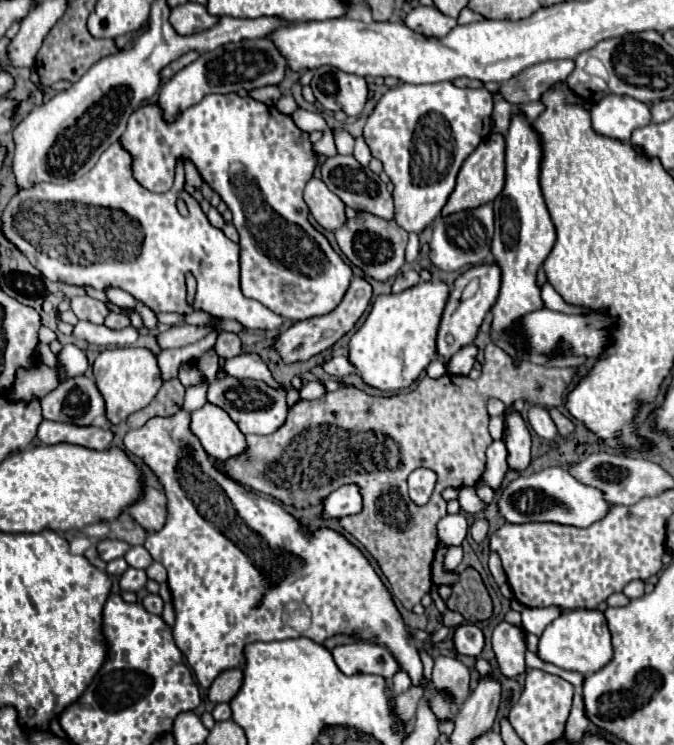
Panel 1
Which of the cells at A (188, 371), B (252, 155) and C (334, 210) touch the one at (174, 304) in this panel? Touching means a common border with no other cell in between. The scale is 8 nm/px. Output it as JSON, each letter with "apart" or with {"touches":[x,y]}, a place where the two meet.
{"A":"apart","B":{"touches":[140,183]},"C":"apart"}

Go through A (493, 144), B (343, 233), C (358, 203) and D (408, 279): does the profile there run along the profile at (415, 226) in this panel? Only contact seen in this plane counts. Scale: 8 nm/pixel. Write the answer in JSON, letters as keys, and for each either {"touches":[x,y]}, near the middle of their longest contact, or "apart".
{"A":{"touches":[459,169]},"B":{"touches":[400,226]},"C":{"touches":[394,205]},"D":"apart"}

